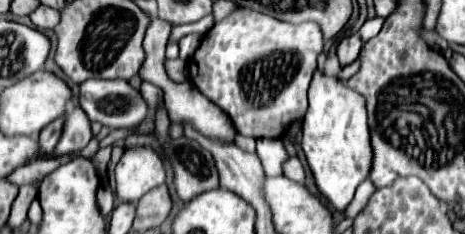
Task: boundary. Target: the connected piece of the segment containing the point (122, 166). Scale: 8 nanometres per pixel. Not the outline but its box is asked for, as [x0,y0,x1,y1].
[116,147,166,203]

